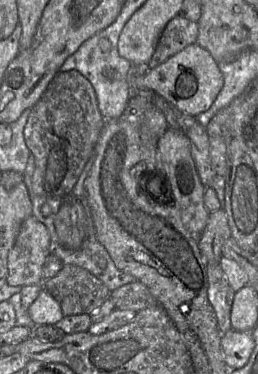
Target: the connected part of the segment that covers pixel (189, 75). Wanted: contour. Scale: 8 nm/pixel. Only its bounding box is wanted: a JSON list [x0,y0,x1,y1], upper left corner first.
[127,43,224,117]

